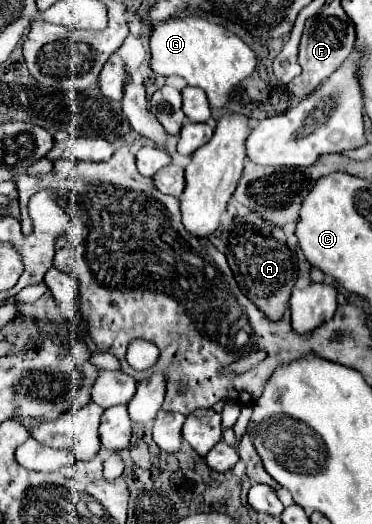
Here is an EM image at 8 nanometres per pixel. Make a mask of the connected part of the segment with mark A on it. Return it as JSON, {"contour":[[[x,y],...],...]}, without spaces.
{"contour":[[[262,218],[256,220],[256,224],[244,222],[244,220],[234,220],[228,228],[222,230],[220,236],[224,244],[224,254],[228,258],[228,264],[234,272],[234,278],[244,294],[270,318],[270,320],[280,320],[294,282],[296,282],[296,254],[288,248],[286,234],[282,226],[276,226],[272,222],[264,222]]]}

